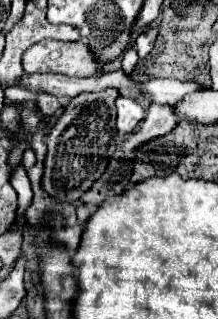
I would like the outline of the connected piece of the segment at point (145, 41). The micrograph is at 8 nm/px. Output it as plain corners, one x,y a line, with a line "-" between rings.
152,28
152,30
148,30
148,32
142,32
142,34
136,38
134,48
138,50
138,56
140,56
140,58
146,58
146,56
152,52
154,42
156,42
156,34
158,34
158,30

